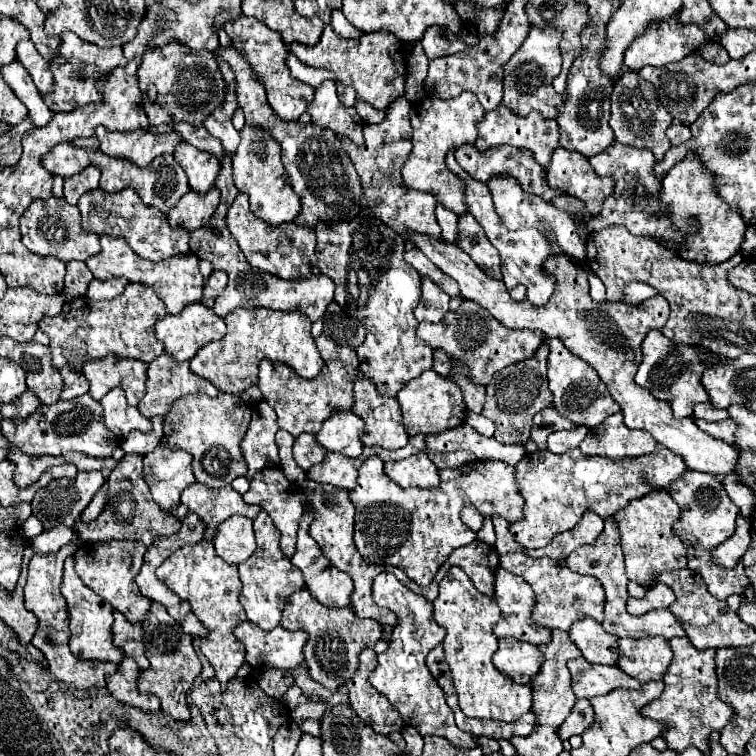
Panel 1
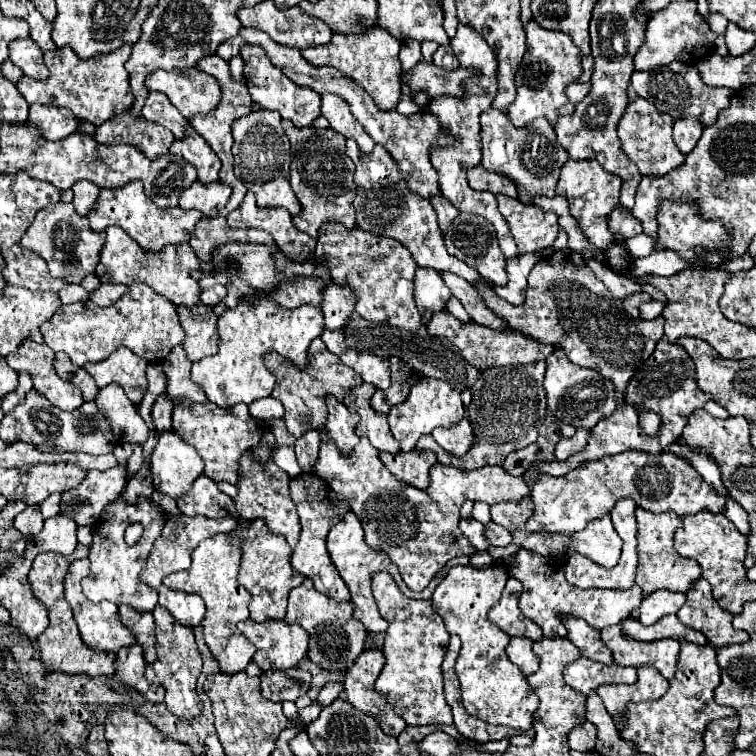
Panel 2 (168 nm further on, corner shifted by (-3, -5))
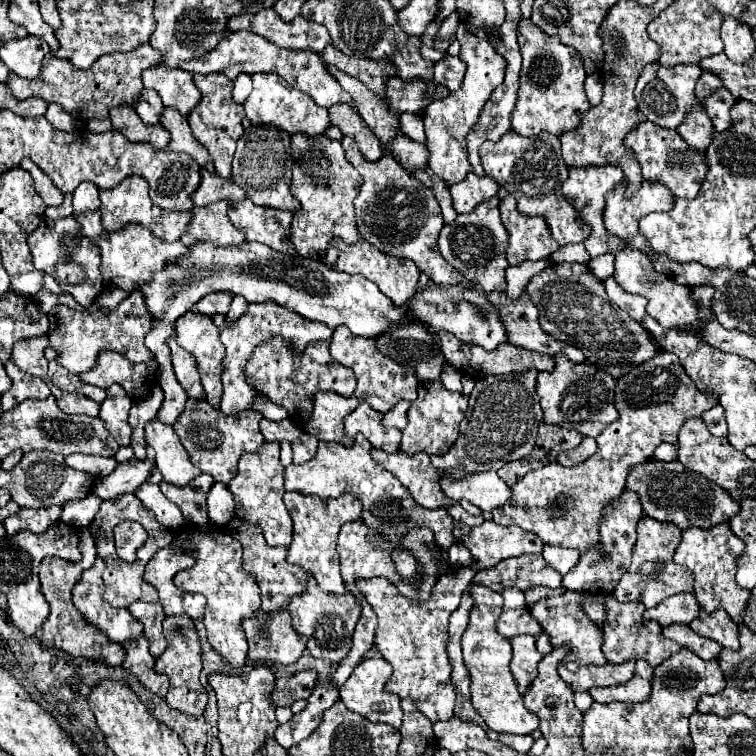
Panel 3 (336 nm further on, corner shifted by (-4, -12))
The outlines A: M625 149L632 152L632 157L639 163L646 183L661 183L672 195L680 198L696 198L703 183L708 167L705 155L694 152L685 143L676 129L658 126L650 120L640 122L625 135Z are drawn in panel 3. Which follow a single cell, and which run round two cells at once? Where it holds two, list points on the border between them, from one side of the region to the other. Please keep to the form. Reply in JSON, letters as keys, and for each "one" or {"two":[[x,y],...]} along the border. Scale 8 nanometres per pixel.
{"A":"one"}

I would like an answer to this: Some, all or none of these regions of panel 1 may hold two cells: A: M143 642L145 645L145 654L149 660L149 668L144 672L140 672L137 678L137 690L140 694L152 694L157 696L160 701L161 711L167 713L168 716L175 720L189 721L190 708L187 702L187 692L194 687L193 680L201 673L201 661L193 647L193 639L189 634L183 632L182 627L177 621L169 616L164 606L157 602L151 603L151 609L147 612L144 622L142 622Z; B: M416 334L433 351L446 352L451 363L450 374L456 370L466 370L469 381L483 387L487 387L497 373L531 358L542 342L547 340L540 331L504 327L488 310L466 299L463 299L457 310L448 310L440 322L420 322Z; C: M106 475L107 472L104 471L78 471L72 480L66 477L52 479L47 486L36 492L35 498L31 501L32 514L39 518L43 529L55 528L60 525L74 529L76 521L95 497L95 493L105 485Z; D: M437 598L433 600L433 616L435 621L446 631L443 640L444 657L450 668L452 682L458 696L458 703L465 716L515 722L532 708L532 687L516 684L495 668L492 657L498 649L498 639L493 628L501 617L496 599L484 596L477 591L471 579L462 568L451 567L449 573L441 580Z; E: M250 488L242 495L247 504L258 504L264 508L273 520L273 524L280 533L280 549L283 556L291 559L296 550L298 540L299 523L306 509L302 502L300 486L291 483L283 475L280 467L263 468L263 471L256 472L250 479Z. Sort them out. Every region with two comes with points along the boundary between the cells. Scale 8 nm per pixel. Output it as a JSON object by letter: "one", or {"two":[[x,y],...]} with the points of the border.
{"A":"one","B":"one","C":"one","D":"one","E":"one"}

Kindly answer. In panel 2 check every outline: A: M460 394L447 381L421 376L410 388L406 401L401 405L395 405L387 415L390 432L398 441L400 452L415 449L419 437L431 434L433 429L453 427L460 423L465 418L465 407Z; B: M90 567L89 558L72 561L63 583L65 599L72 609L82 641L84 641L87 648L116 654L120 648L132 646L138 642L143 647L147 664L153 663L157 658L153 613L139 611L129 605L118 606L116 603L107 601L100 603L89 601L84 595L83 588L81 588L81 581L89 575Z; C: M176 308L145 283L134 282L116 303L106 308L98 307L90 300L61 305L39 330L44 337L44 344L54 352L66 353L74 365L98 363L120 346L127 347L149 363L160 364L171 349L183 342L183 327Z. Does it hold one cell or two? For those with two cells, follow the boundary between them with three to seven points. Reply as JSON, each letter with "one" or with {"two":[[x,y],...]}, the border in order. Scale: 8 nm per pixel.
{"A":"one","B":{"two":[[119,606],[118,615],[121,622],[134,634],[134,638],[137,641]]},"C":"one"}

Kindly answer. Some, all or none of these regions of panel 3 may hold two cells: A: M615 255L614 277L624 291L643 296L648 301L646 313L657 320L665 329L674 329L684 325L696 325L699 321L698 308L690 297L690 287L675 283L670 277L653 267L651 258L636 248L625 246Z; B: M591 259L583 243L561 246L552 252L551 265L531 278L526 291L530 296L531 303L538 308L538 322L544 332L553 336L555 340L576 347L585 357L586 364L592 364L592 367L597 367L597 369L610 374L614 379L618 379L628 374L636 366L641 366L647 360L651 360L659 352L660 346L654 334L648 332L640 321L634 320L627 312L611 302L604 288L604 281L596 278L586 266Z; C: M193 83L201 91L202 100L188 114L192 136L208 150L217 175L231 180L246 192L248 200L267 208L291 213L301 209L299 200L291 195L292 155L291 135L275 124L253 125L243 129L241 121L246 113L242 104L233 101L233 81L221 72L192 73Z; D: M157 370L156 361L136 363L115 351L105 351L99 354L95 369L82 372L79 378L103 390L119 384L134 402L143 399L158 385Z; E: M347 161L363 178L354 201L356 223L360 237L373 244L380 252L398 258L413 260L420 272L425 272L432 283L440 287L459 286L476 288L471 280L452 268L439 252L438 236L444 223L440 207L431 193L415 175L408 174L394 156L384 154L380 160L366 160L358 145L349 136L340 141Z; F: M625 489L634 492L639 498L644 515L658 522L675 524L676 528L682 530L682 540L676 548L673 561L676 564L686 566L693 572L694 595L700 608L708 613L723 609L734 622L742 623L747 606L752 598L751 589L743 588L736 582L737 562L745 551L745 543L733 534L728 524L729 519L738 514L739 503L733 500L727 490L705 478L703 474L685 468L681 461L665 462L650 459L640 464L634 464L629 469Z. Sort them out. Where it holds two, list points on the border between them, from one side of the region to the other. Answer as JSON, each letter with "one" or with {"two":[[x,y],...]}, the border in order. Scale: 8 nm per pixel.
{"A":"one","B":{"two":[[552,263],[568,261],[585,265]]},"C":{"two":[[244,130],[235,143],[235,150],[231,160],[230,179]]},"D":"one","E":"one","F":{"two":[[727,523],[716,523],[708,528],[691,526],[686,527],[682,531]]}}

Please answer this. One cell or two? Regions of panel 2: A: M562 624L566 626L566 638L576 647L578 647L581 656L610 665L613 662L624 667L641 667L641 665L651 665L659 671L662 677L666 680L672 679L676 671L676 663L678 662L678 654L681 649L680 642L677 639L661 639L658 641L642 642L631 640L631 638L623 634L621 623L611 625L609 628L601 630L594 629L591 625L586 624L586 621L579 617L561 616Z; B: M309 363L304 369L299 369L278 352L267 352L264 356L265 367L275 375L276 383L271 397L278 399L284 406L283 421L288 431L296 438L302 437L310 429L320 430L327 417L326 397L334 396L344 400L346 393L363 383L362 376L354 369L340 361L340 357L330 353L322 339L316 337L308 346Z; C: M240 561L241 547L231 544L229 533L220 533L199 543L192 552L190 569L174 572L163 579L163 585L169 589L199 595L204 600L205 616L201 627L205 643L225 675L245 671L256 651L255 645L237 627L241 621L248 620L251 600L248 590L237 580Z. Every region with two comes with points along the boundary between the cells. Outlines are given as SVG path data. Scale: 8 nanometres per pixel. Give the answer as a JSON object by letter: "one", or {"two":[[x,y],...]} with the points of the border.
{"A":{"two":[[600,630],[599,636],[601,641],[611,653],[614,661]]},"B":"one","C":"one"}

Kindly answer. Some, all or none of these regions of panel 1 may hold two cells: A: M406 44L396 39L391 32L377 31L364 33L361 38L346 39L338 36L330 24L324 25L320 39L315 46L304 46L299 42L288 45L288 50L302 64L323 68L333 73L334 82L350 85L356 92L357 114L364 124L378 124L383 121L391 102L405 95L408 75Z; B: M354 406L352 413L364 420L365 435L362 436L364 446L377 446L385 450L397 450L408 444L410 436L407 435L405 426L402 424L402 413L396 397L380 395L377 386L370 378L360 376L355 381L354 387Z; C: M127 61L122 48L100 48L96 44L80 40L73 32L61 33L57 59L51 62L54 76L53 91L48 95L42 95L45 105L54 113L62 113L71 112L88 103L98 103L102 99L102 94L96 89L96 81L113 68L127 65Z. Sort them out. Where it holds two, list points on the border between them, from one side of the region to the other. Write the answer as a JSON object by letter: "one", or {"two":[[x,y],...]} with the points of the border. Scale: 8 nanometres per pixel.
{"A":{"two":[[356,100],[362,99],[376,109],[386,108]]},"B":"one","C":"one"}

